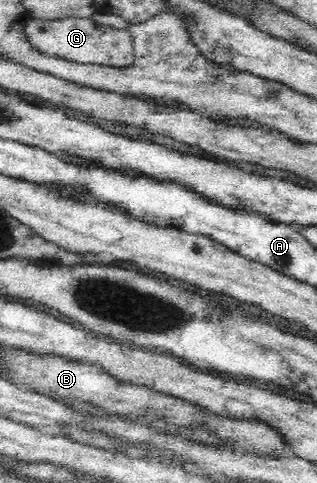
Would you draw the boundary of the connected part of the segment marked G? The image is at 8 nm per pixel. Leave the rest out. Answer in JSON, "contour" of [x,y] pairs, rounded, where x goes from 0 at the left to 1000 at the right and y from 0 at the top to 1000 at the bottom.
{"contour":[[[215,35],[183,41],[91,37],[76,52],[88,87],[114,104],[256,130],[344,139],[404,137],[423,120],[423,81],[404,60],[369,60],[281,37]]]}

